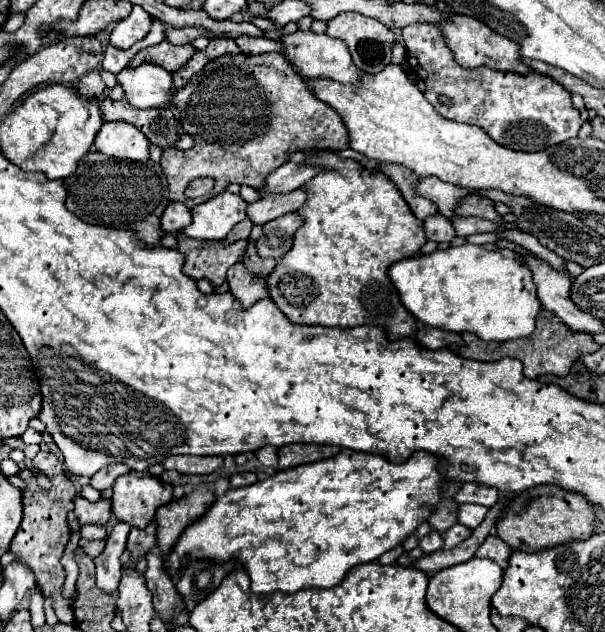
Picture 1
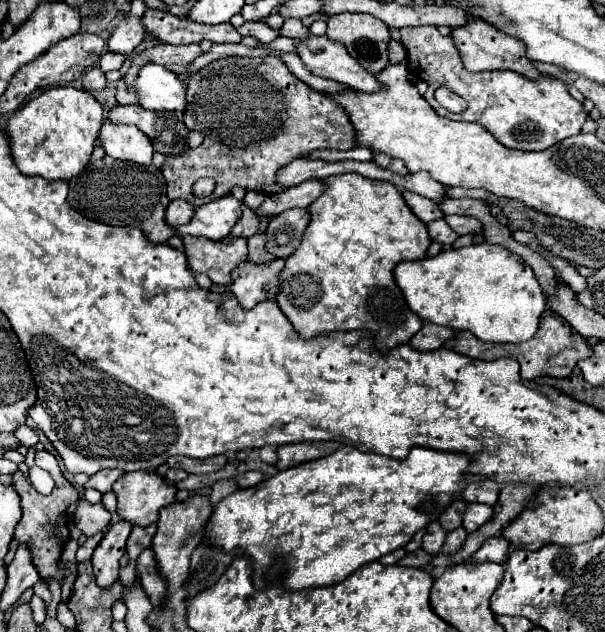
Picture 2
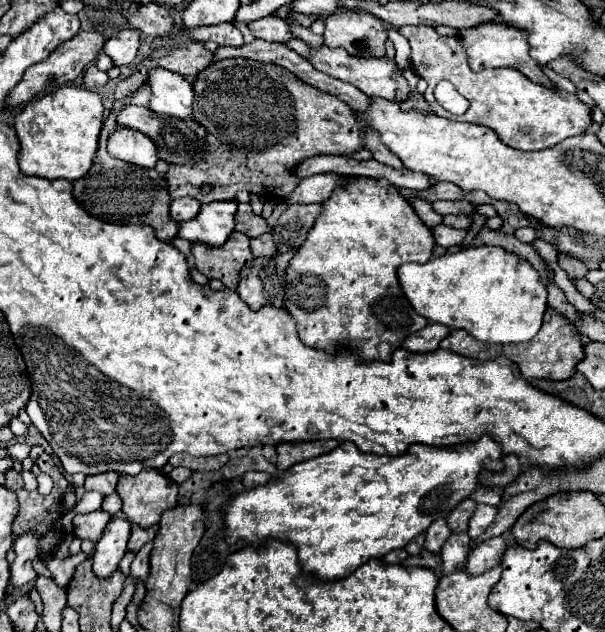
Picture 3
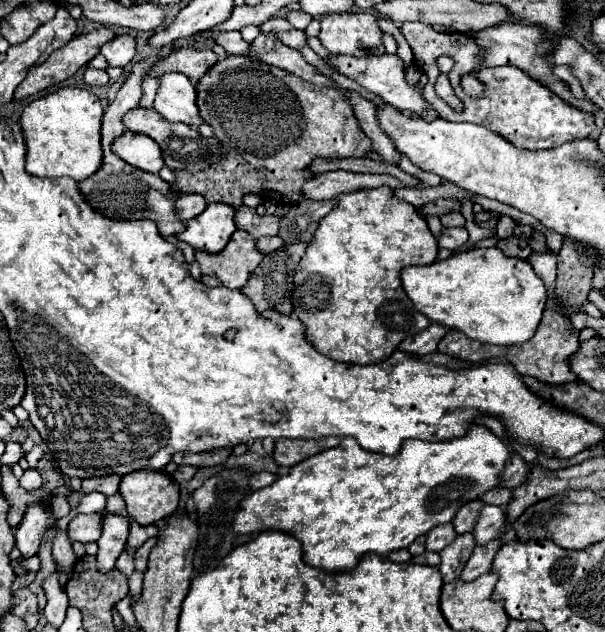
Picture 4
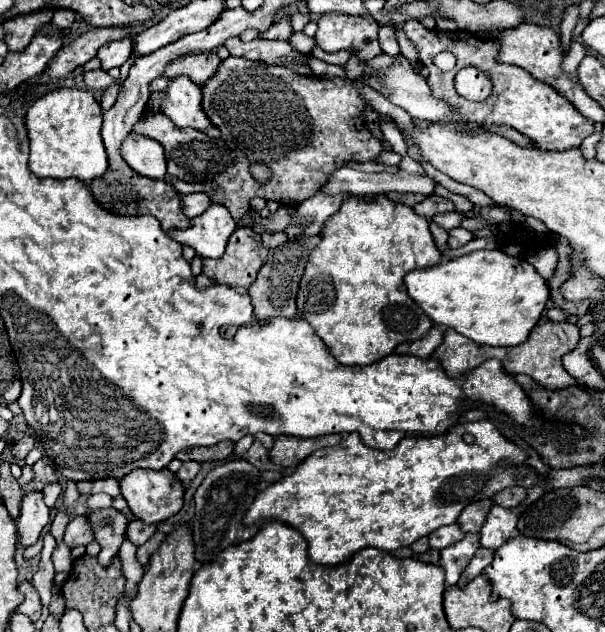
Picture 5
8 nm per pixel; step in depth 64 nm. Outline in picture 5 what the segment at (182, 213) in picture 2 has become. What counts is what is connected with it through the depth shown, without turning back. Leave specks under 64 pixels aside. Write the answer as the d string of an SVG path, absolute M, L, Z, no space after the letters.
M188 194L188 196L184 196L184 214L190 218L196 218L202 212L206 212L210 204L212 204L212 200L208 194Z

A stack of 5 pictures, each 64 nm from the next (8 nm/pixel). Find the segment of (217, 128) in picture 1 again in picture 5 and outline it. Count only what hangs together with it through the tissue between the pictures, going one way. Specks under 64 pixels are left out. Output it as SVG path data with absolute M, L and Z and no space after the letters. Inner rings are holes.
M226 58L220 64L220 70L212 80L208 80L202 86L204 92L204 112L212 120L216 128L224 134L226 144L236 152L236 164L226 168L222 174L214 176L214 182L222 186L220 194L208 192L212 202L218 202L226 206L240 226L242 218L252 210L250 200L254 196L260 196L264 200L276 200L278 204L286 206L298 206L326 184L328 176L336 170L346 166L348 162L372 162L378 158L380 152L384 152L384 144L372 136L372 132L366 126L364 112L368 108L368 102L362 98L358 86L366 86L364 76L356 78L352 86L344 84L338 86L328 78L318 78L318 76L300 76L292 70L278 68L278 66L268 66L244 58ZM262 162L272 170L270 182L264 188L258 188L254 184L254 178L250 176L250 164Z

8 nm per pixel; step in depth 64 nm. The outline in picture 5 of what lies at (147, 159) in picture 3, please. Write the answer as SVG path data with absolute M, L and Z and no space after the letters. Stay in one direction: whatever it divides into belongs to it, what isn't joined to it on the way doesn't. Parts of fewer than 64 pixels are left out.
M134 132L122 142L122 158L134 168L140 176L148 176L152 180L166 180L166 156L164 148L156 144L156 140L146 136L136 136Z

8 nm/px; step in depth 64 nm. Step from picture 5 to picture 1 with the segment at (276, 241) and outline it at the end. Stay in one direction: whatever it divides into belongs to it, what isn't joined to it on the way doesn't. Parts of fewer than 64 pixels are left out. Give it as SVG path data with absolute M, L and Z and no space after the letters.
M252 240L252 242L248 244L246 254L244 254L244 264L246 264L246 268L248 268L250 272L254 272L254 274L270 274L270 272L274 270L274 266L276 266L276 260L258 256L258 252L256 252L256 240Z

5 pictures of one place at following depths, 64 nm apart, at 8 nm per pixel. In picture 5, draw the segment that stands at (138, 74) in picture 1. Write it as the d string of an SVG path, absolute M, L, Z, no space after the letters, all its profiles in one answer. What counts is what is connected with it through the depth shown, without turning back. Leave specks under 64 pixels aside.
M178 76L170 80L166 92L166 100L162 102L162 112L180 128L194 128L194 130L206 130L212 126L208 120L200 100L202 100L202 88L192 84L186 76Z

